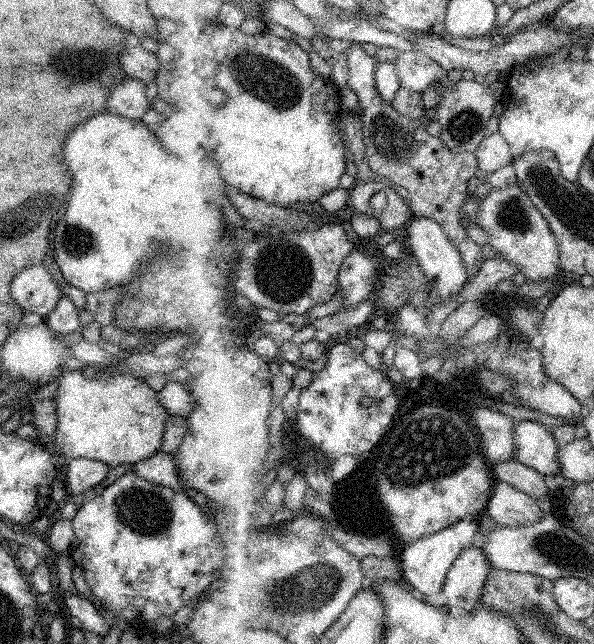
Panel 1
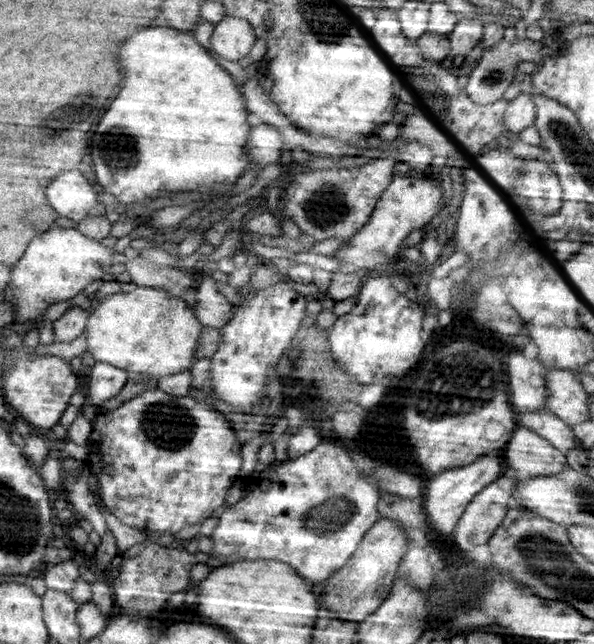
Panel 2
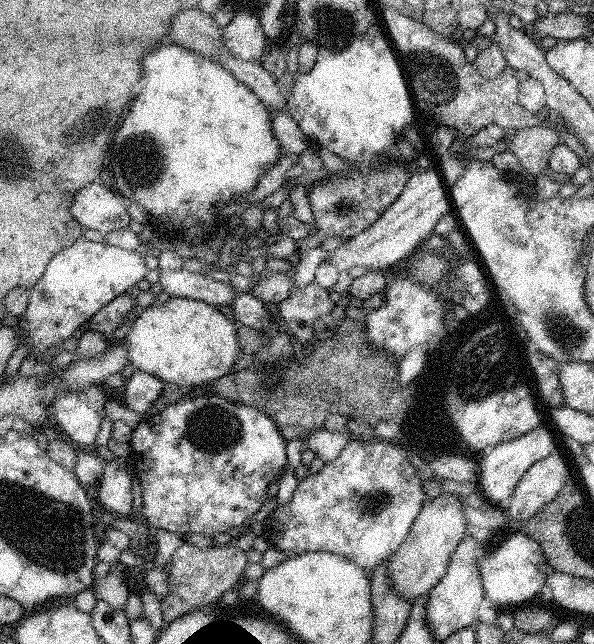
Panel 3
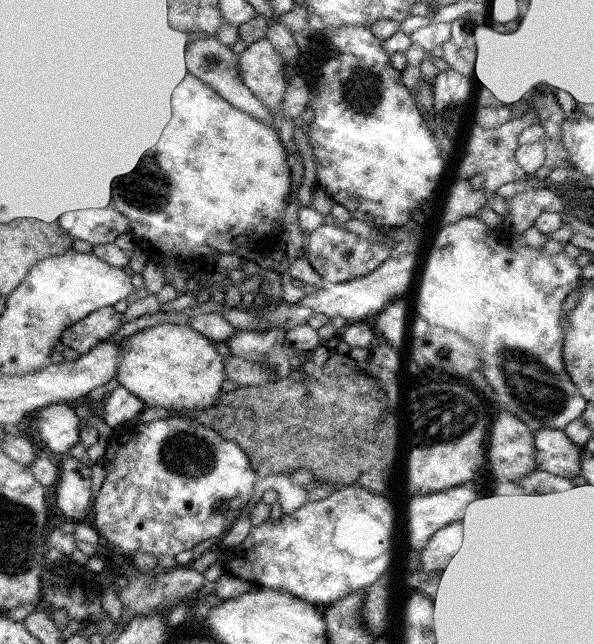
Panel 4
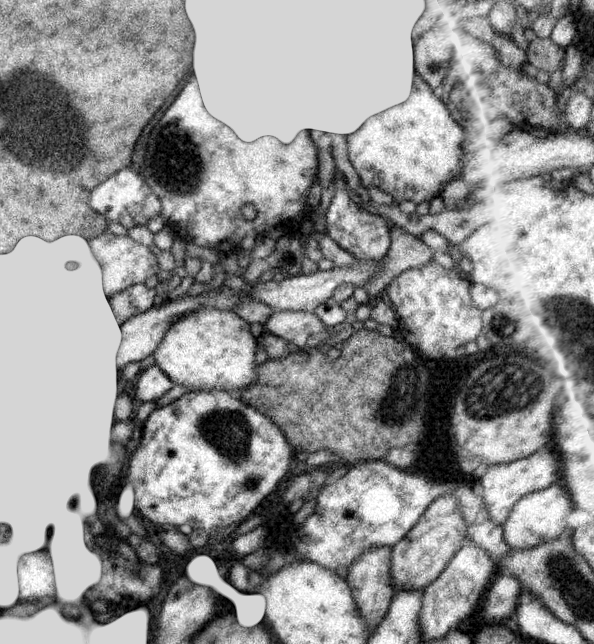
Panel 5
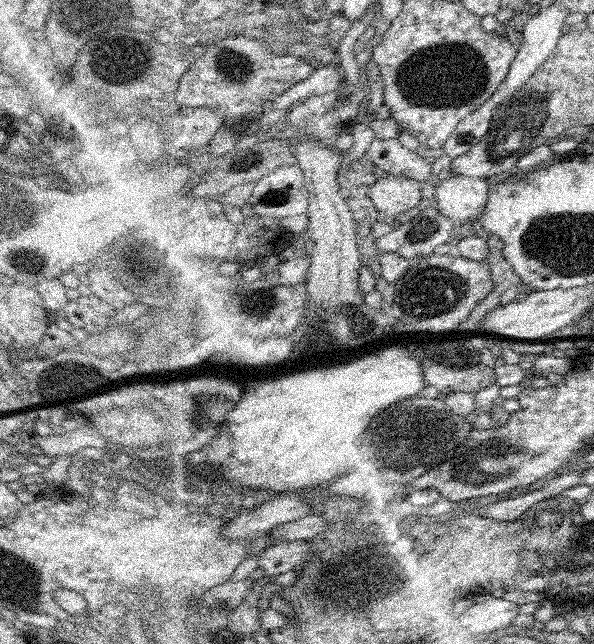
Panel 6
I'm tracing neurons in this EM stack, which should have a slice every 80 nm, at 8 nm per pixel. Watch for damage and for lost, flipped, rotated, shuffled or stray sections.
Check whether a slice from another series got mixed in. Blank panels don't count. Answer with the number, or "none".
6

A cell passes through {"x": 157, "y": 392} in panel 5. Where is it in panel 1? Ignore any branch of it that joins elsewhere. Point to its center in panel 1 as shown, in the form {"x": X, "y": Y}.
{"x": 82, "y": 475}

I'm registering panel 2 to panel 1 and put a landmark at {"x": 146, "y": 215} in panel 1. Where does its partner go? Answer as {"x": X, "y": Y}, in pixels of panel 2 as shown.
{"x": 184, "y": 123}

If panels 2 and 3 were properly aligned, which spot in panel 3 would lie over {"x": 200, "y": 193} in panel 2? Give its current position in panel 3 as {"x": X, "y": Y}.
{"x": 217, "y": 198}

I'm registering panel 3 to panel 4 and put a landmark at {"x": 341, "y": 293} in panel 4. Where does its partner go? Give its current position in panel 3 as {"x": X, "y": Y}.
{"x": 352, "y": 247}

